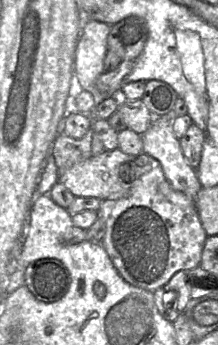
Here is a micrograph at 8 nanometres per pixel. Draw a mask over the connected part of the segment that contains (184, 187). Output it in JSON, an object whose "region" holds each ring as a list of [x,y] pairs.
{"region":[[[166,115],[154,117],[142,134],[142,141],[143,153],[159,161],[171,187],[195,200],[202,185],[196,170],[183,155],[179,139],[173,132],[172,121]]]}

